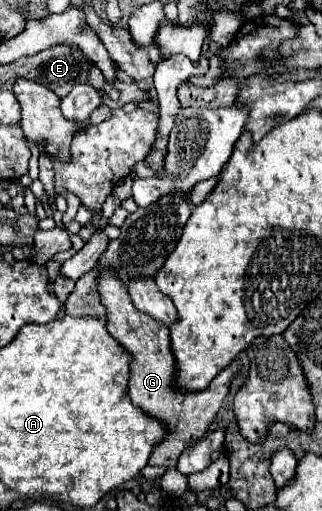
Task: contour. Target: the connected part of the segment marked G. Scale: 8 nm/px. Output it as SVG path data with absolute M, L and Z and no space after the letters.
M101 268L97 276L97 292L101 296L101 304L107 308L107 330L109 334L123 344L123 348L131 354L131 378L129 378L129 398L131 402L141 408L151 418L157 418L165 424L167 436L157 444L151 452L149 466L163 466L163 468L175 468L181 452L195 444L213 422L217 410L221 408L223 398L229 392L229 382L239 370L239 362L233 362L225 370L221 370L213 382L201 390L201 392L175 392L173 390L173 374L175 374L175 360L171 354L171 340L169 340L169 328L161 324L159 320L153 320L153 316L145 316L143 312L137 312L133 302L129 300L127 286L119 280L117 274L113 274L111 268Z

